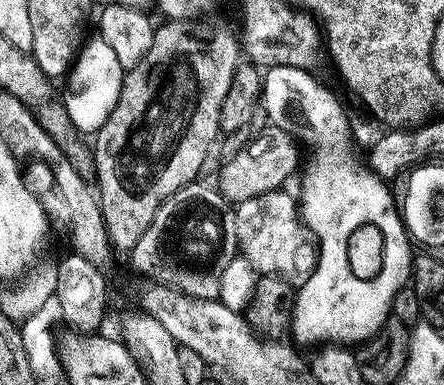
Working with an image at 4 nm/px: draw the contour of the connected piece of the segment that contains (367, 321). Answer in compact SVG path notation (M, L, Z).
M339 246L320 247L319 261L309 282L299 284L293 296L293 311L289 316L289 329L303 344L319 344L329 340L335 346L362 345L370 341L388 323L391 303L398 290L364 283L348 267L348 255Z

